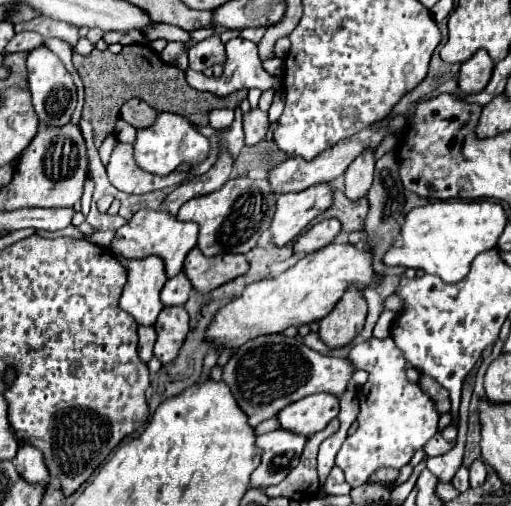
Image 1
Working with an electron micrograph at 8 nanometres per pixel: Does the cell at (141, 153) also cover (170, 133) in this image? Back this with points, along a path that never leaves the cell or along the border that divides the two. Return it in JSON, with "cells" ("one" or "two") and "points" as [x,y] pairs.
{"cells":"one","points":[[149,145]]}

